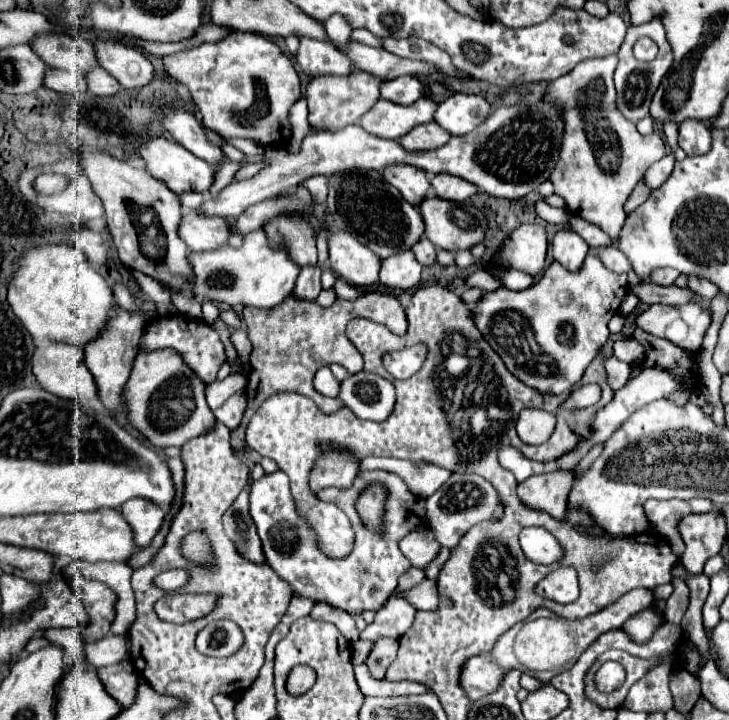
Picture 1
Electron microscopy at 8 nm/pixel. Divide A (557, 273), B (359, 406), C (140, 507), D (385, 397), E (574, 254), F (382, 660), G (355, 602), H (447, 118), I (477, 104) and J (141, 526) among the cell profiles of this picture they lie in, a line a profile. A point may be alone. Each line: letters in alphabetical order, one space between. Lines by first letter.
A
B D
C J
E
F
G
H I

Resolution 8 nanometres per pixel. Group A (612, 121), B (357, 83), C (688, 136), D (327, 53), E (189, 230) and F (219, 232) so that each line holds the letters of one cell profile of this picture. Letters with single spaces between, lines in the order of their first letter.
A
B
C
D
E F

